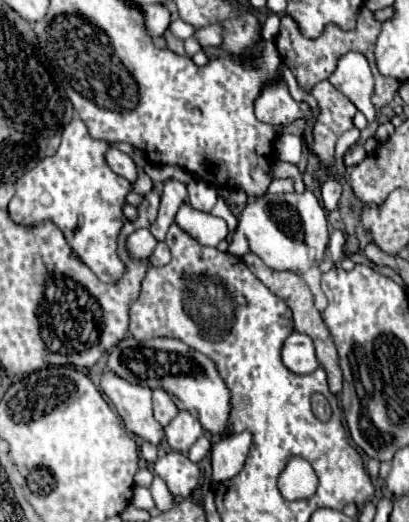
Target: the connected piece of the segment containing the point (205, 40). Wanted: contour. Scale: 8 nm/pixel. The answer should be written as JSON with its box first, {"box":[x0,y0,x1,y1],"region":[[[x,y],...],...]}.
{"box":[193,24,221,48],"region":[[[213,24],[213,26],[207,26],[207,28],[201,28],[201,30],[195,30],[193,34],[197,38],[197,42],[201,44],[201,48],[209,48],[209,46],[217,46],[221,44],[221,26]]]}

